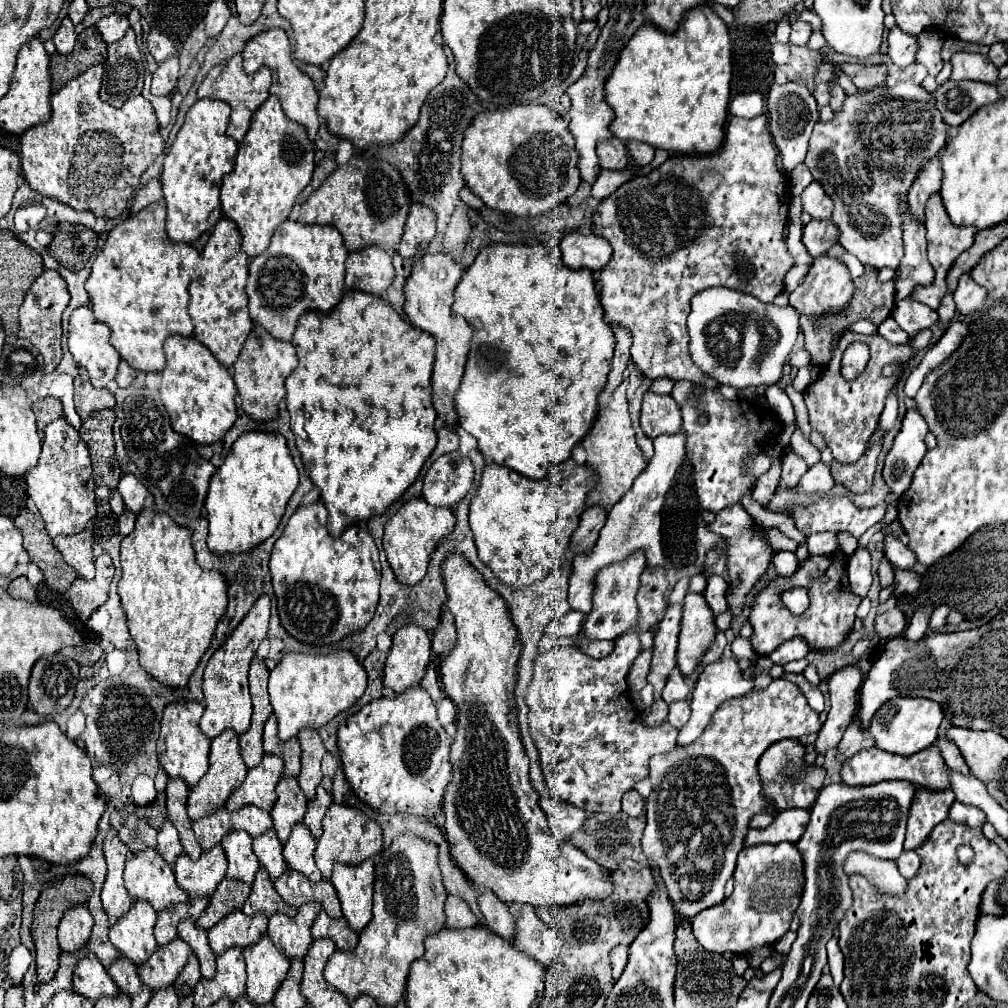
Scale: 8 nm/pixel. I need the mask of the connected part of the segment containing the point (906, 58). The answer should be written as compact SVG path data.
M898 27L890 29L890 33L888 33L888 55L896 65L906 67L906 65L914 63L916 53L918 53L918 37L916 35L902 33Z

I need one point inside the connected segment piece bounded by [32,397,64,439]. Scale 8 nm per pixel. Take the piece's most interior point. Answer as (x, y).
(46, 410)

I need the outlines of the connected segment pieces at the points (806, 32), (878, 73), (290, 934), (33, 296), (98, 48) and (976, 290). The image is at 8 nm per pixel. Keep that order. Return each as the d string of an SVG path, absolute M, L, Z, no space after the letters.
M798 19L796 23L792 23L792 33L790 33L790 43L792 43L792 45L806 45L806 41L808 41L810 33L812 33L810 25Z
M844 63L842 71L852 77L854 85L860 91L872 91L876 87L886 85L886 65L864 67L864 65L858 65L858 63Z
M310 901L298 907L298 913L294 917L288 917L284 913L270 915L268 933L276 945L282 947L288 959L302 959L314 941L310 935L310 927L314 923L316 913L322 909L320 903Z
M46 269L32 283L32 287L28 289L28 293L24 297L24 303L20 305L20 333L18 333L18 337L28 339L40 351L40 355L44 359L44 373L52 373L62 359L60 319L62 319L62 311L66 309L68 301L70 301L70 295L68 295L64 279L60 279L60 275L56 271Z
M88 27L80 33L80 39L76 41L76 47L68 55L54 53L50 57L50 79L52 79L52 91L58 91L68 81L72 81L76 75L86 71L92 65L106 61L106 43L102 41L96 27Z
M962 275L958 281L958 289L954 291L954 301L958 307L958 313L972 315L976 311L982 311L986 305L986 291L984 287L976 285L970 275Z

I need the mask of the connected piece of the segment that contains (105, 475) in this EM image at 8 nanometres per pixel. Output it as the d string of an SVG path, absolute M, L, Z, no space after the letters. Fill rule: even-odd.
M112 409L96 411L82 423L80 435L82 435L82 441L90 447L96 485L106 485L110 489L116 489L122 473L114 451L112 425L114 425Z

